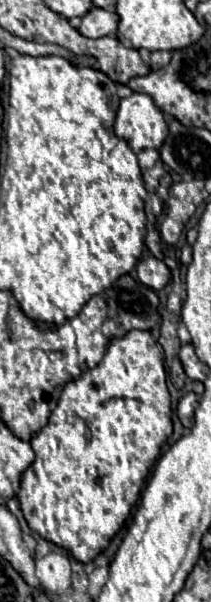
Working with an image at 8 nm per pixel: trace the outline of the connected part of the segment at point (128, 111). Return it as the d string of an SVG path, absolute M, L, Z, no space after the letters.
M131 94L121 100L115 120L115 134L125 138L137 154L145 148L159 150L169 134L163 112L155 106L149 94Z

